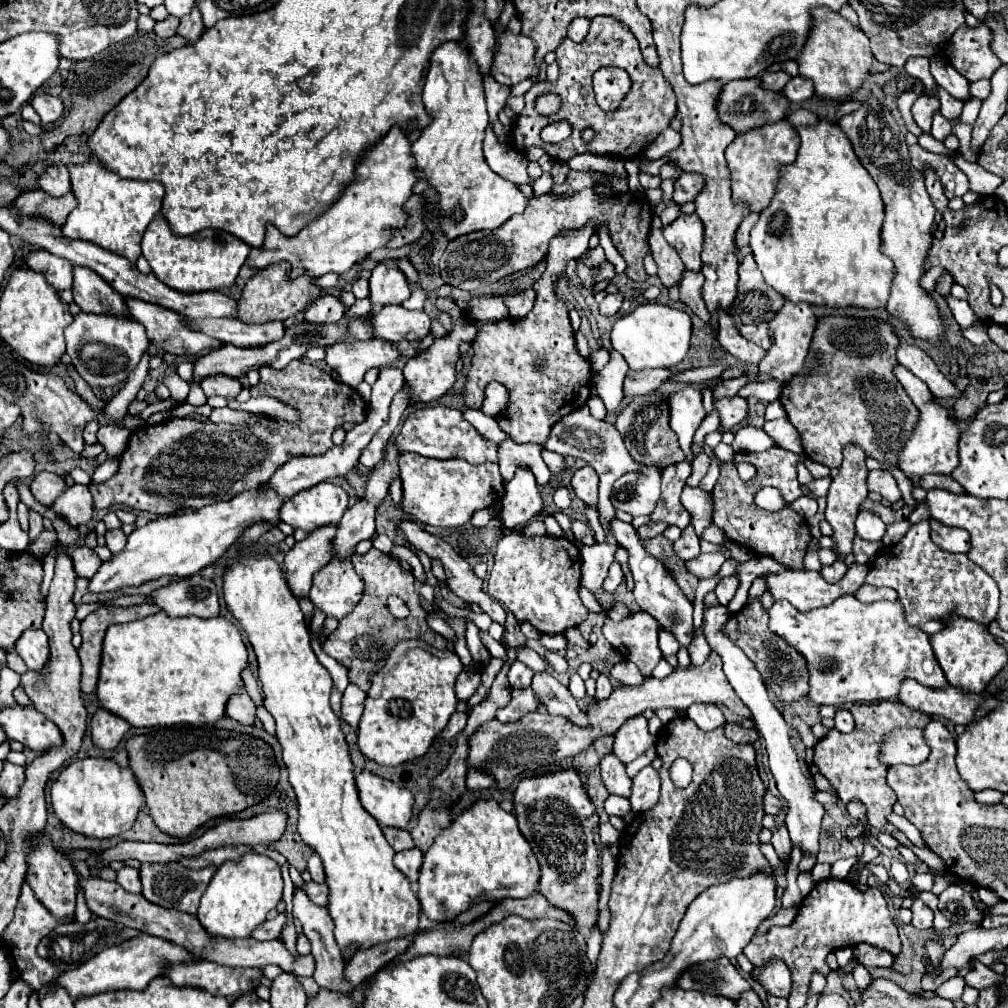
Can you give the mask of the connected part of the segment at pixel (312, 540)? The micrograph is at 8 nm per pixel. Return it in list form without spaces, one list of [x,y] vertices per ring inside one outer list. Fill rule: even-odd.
[[[322,528],[320,532],[312,532],[304,542],[296,542],[296,546],[286,554],[286,582],[298,600],[308,596],[314,574],[330,562],[328,540],[332,540],[332,532],[336,532],[336,528]]]

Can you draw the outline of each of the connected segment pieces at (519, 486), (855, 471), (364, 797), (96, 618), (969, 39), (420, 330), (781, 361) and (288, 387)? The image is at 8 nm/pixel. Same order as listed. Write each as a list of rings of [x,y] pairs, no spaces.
[[[518,468],[514,478],[506,484],[502,500],[502,526],[520,528],[542,512],[542,500],[536,478],[530,468]]]
[[[848,444],[848,448],[844,448],[844,462],[840,466],[840,474],[832,480],[832,486],[828,490],[828,506],[826,506],[826,520],[828,524],[834,528],[834,534],[830,536],[834,540],[836,546],[836,556],[838,560],[844,560],[850,552],[852,552],[852,540],[854,540],[854,520],[860,512],[860,504],[866,500],[868,496],[868,488],[866,488],[866,464],[864,464],[866,456],[862,452],[862,448],[856,448],[852,444]]]
[[[366,770],[358,772],[356,786],[364,808],[378,820],[380,826],[408,826],[414,804],[414,796],[408,788],[402,788],[392,780],[384,780]]]
[[[140,604],[140,606],[128,606],[128,608],[98,608],[82,620],[82,628],[80,628],[82,646],[78,648],[78,654],[82,662],[80,690],[84,694],[96,692],[100,664],[102,664],[102,640],[104,640],[106,628],[110,624],[124,624],[124,622],[140,620],[156,612],[160,612],[156,604]]]
[[[982,22],[978,28],[958,28],[946,48],[952,48],[952,66],[968,80],[990,78],[1002,62],[990,50],[990,28]]]
[[[384,306],[378,312],[372,310],[368,322],[374,338],[390,342],[422,340],[430,332],[430,316],[422,310],[410,312],[404,306]]]
[[[784,304],[782,310],[774,316],[774,320],[768,326],[772,346],[766,352],[766,358],[760,362],[758,372],[768,374],[780,382],[788,382],[792,376],[796,376],[804,368],[804,360],[810,350],[810,342],[816,330],[816,316],[808,304]]]
[[[292,360],[284,370],[260,368],[258,388],[262,394],[268,392],[298,408],[302,420],[298,424],[264,420],[248,428],[196,418],[172,418],[154,426],[140,426],[132,430],[116,474],[102,484],[90,486],[94,510],[126,504],[156,516],[172,516],[180,508],[196,510],[204,506],[206,498],[230,500],[244,492],[244,488],[266,484],[276,472],[276,466],[282,466],[288,458],[324,454],[330,450],[334,446],[332,432],[336,426],[364,420],[366,402],[354,388],[348,388],[328,372],[302,360]]]

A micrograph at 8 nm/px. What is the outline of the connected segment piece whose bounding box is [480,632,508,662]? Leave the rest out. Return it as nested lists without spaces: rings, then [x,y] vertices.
[[[482,632],[482,642],[484,642],[484,646],[488,648],[488,652],[494,656],[494,658],[500,658],[502,662],[508,662],[508,650],[500,644],[500,642],[496,642],[496,640],[492,640],[490,636],[488,636],[488,632]]]

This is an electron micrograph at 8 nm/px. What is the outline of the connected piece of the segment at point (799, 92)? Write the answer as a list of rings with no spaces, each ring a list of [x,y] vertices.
[[[800,76],[792,78],[788,86],[784,86],[784,94],[788,96],[790,102],[804,102],[814,94],[814,86],[810,80],[804,80]]]

